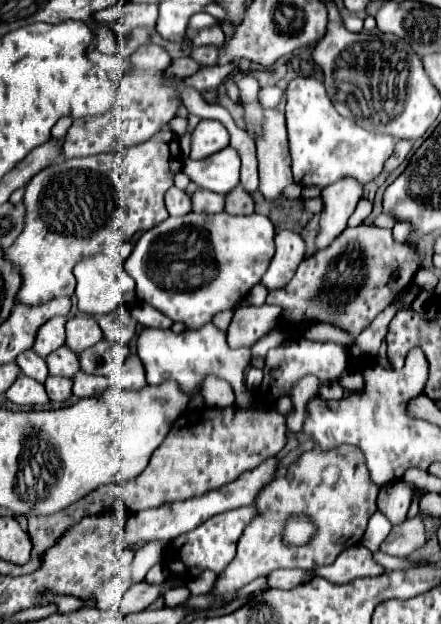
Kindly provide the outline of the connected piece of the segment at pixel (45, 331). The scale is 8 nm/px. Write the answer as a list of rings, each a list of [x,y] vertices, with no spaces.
[[[56,316],[56,318],[50,318],[40,330],[38,330],[38,336],[36,336],[36,342],[34,342],[34,350],[38,356],[46,358],[48,354],[52,354],[54,350],[58,350],[60,346],[64,346],[66,342],[66,334],[64,334],[64,326],[66,326],[66,316]]]

